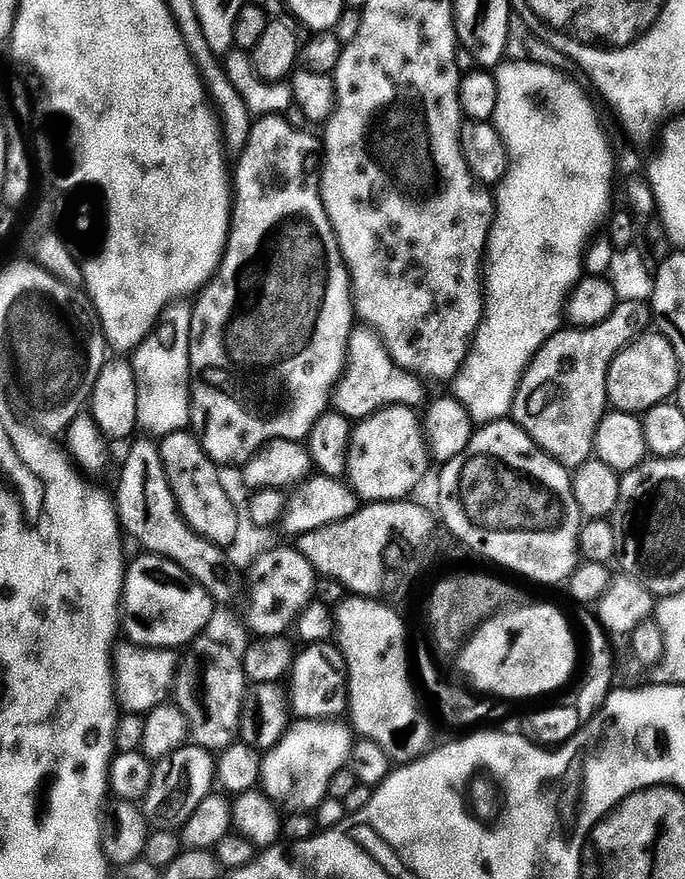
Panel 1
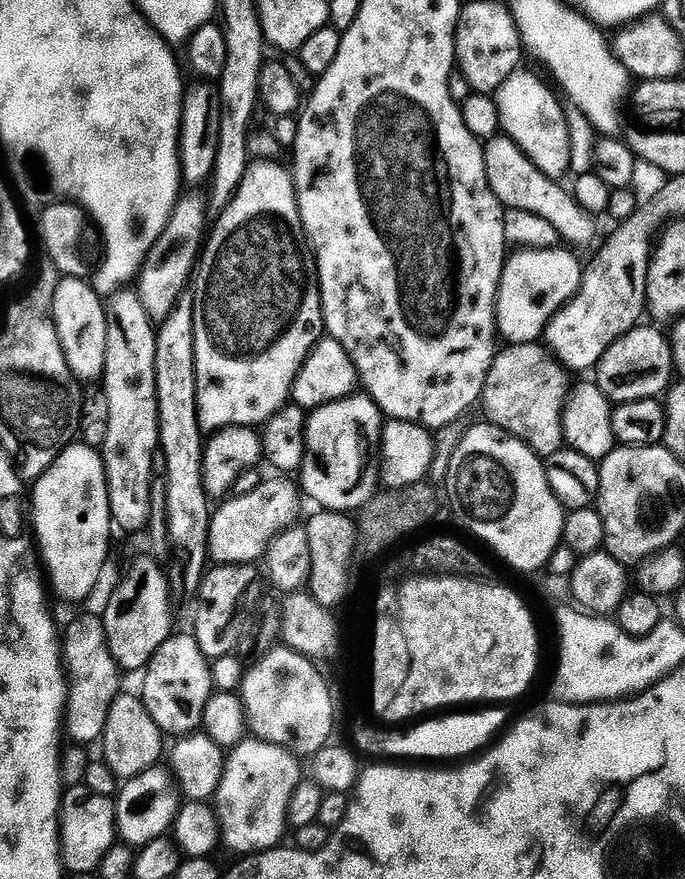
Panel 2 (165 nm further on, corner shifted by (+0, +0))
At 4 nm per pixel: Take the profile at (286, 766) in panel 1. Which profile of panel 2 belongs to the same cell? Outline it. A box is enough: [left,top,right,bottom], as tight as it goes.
[214,738,302,854]

